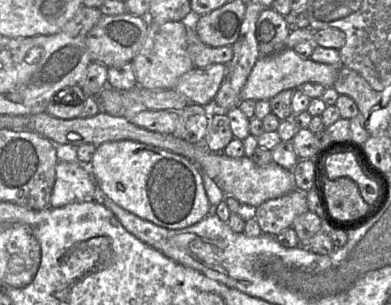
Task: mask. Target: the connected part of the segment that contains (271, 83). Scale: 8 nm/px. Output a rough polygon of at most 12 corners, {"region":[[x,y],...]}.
{"region":[[285,47],[261,55],[240,101],[270,100],[308,82],[333,87],[339,66]]}

